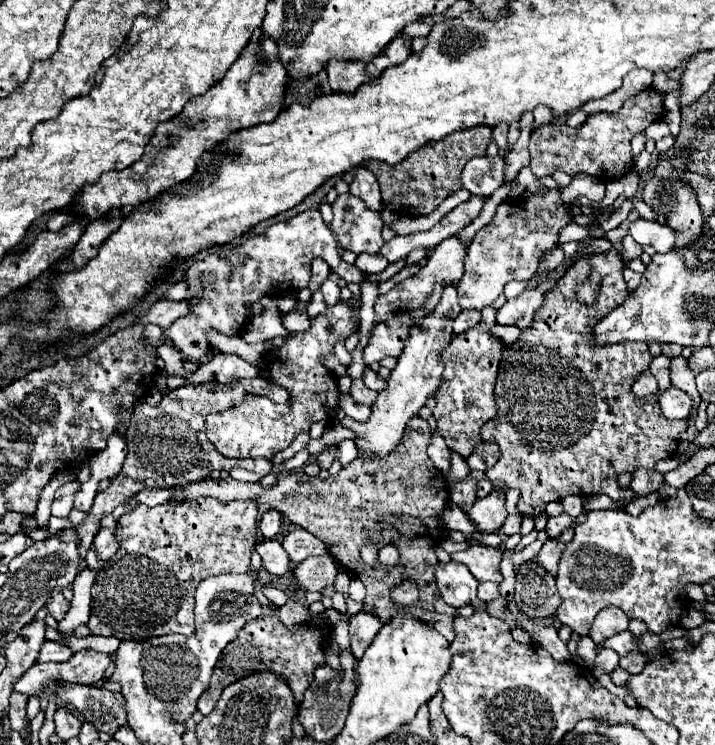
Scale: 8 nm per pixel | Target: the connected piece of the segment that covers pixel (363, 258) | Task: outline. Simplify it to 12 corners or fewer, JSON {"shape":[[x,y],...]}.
{"shape":[[359,254],[355,266],[365,274],[383,272],[389,262],[379,254]]}

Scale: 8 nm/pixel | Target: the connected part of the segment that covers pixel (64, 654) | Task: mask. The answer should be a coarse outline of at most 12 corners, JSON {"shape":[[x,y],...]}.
{"shape":[[45,642],[39,662],[65,662],[73,652],[67,646]]}

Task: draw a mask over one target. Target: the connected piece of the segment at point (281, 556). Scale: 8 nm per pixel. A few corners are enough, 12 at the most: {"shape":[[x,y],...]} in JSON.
{"shape":[[281,542],[257,544],[263,568],[271,574],[289,574],[289,556]]}

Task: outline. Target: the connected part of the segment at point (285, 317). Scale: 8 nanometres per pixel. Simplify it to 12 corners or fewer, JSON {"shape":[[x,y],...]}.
{"shape":[[305,310],[279,314],[283,328],[299,332],[309,328]]}

